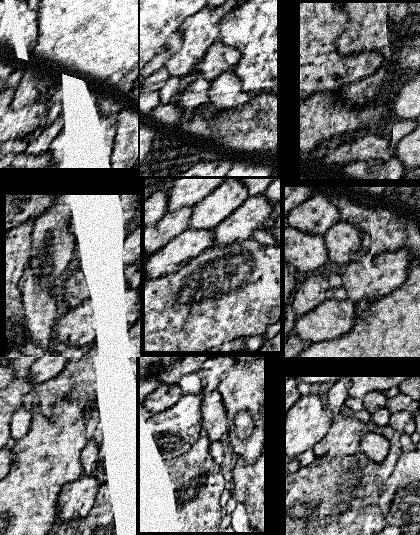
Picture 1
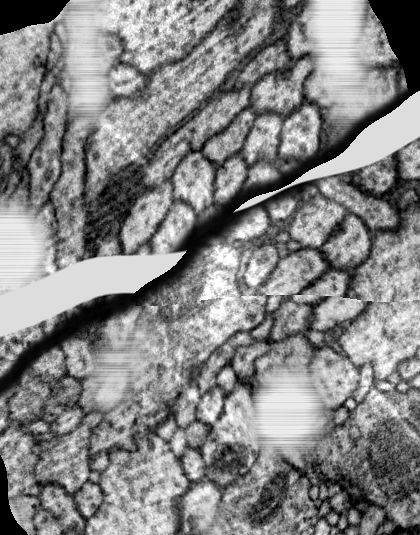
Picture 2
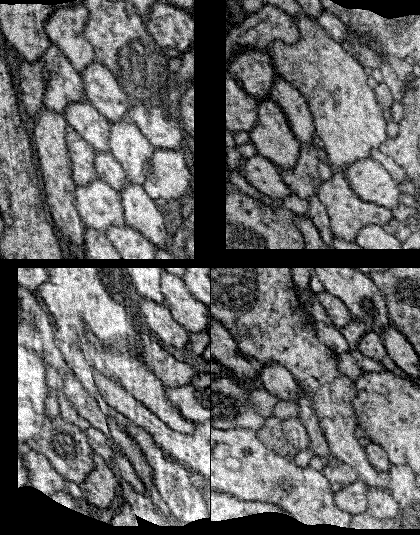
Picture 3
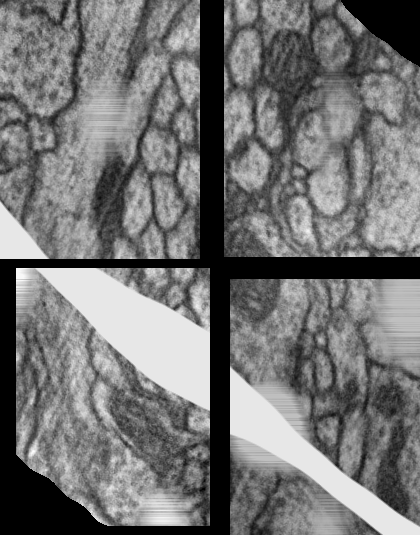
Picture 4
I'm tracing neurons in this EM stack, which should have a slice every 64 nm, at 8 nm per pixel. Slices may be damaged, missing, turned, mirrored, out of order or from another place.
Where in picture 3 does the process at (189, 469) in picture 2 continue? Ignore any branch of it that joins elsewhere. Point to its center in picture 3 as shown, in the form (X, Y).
(370, 345)

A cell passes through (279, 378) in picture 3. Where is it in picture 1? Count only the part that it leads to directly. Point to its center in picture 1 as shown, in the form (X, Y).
(54, 362)

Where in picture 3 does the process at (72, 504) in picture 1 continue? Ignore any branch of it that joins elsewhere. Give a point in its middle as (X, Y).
(403, 353)

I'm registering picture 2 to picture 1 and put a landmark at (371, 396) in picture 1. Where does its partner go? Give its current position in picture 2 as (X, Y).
(399, 366)

